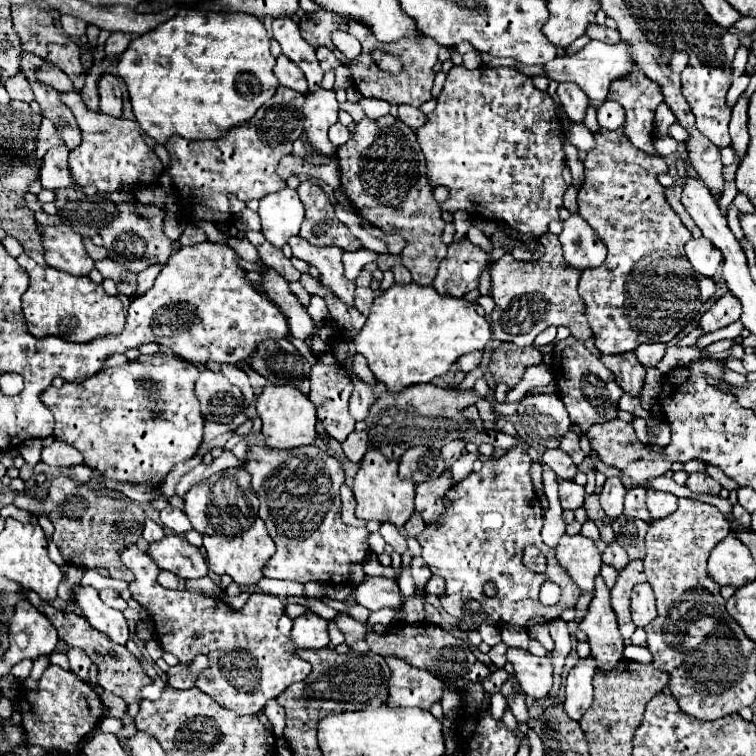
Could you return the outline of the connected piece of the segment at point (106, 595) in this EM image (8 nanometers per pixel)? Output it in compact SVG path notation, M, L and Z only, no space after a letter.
M103 588L103 590L99 590L99 598L107 604L107 606L111 606L111 608L115 608L115 610L125 610L127 608L127 602L115 592L115 590L111 590L111 588Z

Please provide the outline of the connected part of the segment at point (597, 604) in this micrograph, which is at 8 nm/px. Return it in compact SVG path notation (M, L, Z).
M599 576L595 580L595 598L587 610L587 616L579 624L579 628L589 636L589 643L576 643L578 656L586 658L591 654L597 662L597 670L601 672L611 672L615 664L623 660L623 636L619 634L617 618L611 610L609 596L611 590Z

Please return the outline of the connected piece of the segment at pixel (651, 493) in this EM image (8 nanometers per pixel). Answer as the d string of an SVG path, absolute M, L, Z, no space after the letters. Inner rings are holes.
M649 488L647 490L647 508L649 508L651 518L655 518L655 520L667 518L669 514L673 514L677 510L677 496Z

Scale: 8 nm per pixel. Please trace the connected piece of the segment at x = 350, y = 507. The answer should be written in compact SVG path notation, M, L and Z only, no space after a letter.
M347 486L341 488L341 502L343 502L341 510L343 510L343 522L345 524L349 524L349 526L365 526L367 524L355 516L355 496Z

